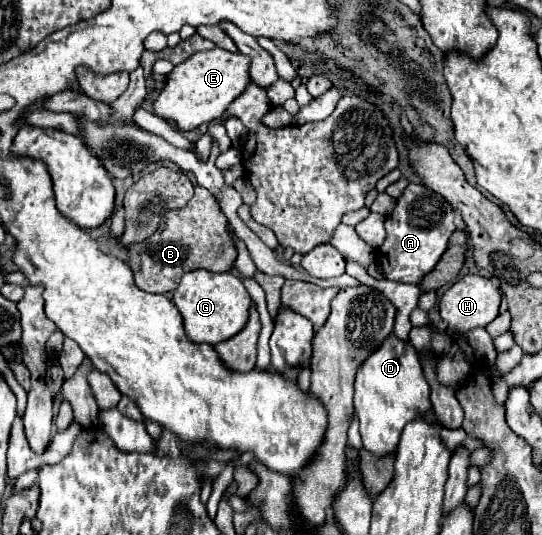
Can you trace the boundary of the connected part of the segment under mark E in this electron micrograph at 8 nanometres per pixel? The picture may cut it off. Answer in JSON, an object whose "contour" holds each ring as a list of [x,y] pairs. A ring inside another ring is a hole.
{"contour":[[[222,48],[208,52],[196,52],[166,76],[164,88],[154,100],[154,114],[176,122],[180,130],[194,130],[200,124],[208,124],[222,118],[228,104],[248,86],[250,82],[250,60],[244,54],[232,54]]]}

